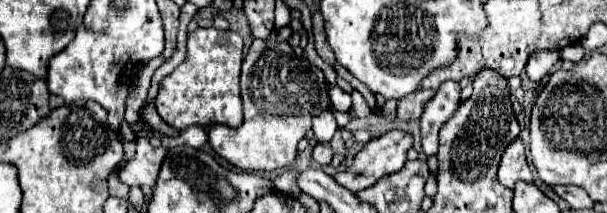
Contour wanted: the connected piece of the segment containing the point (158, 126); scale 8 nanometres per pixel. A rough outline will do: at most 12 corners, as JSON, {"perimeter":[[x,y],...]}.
{"perimeter":[[154,103],[140,109],[142,119],[152,131],[168,137],[178,135],[156,113]]}

